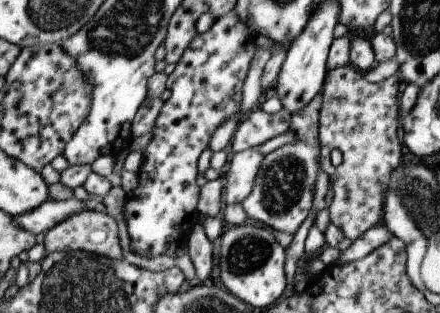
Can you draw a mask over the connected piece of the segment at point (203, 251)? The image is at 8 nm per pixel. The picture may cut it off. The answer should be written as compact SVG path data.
M202 223L193 226L188 238L186 238L188 258L190 258L195 270L195 282L202 283L209 277L212 266L212 246L202 231Z

